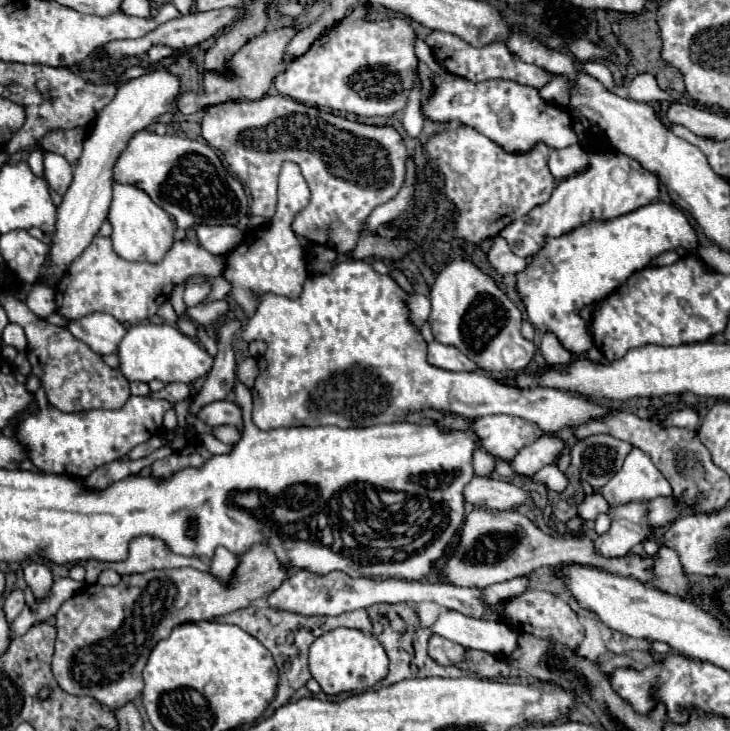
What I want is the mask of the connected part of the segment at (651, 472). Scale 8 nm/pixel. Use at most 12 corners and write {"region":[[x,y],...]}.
{"region":[[632,448],[600,492],[610,506],[648,504],[672,488],[650,456]]}

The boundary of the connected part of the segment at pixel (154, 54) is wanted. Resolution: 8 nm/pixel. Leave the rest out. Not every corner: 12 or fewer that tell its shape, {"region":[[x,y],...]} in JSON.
{"region":[[156,44],[148,50],[152,62],[160,62],[162,58],[170,56],[174,50]]}

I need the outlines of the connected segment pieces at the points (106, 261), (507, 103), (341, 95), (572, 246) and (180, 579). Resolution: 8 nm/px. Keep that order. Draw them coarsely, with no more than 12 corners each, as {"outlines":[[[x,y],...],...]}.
{"outlines":[[[94,236],[56,284],[66,320],[152,318],[174,286],[222,274],[220,256],[176,240],[128,262]],[[436,76],[422,110],[508,152],[578,142],[566,108],[512,80]],[[352,8],[274,80],[356,116],[404,110],[418,36]],[[678,206],[588,220],[516,274],[534,328],[574,356],[580,310],[658,254],[698,248]],[[256,542],[224,588],[164,568],[86,586],[56,614],[54,676],[120,708],[184,622],[268,596],[288,576]]]}

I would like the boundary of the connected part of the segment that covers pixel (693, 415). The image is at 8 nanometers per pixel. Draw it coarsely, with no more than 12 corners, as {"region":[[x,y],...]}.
{"region":[[678,408],[668,414],[664,426],[682,426],[696,430],[698,412]]}

